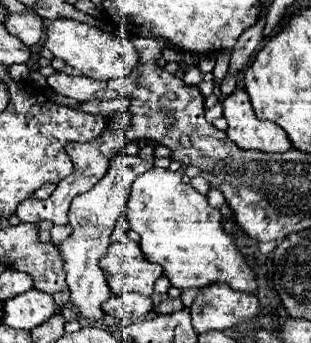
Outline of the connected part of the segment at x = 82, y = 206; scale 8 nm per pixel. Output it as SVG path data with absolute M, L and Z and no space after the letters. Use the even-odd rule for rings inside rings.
M122 149L114 155L110 161L110 167L106 175L86 193L78 195L72 201L72 207L68 211L68 223L72 227L72 235L60 245L62 259L66 263L66 273L68 273L68 287L70 287L70 305L74 311L90 321L98 321L104 317L102 313L102 303L112 297L110 287L106 285L106 277L102 269L98 267L100 257L108 251L110 245L110 235L116 227L118 217L126 211L126 201L130 197L130 185L134 179L142 173L146 173L152 167L152 161L132 157L122 153Z

